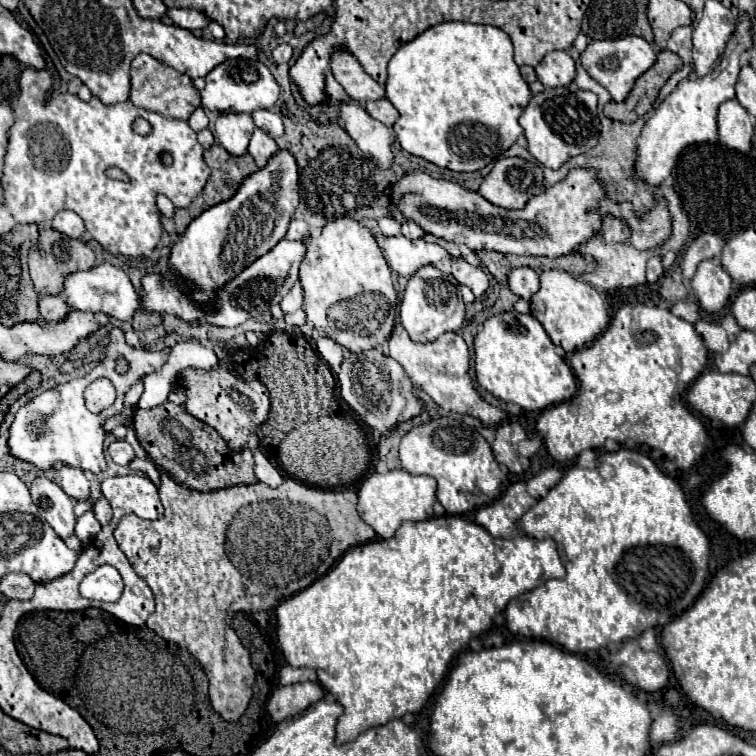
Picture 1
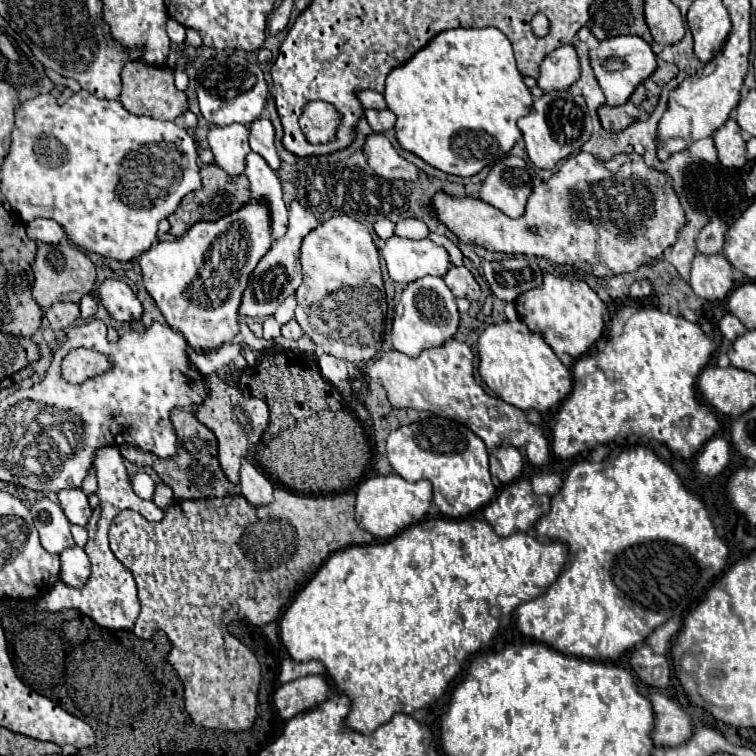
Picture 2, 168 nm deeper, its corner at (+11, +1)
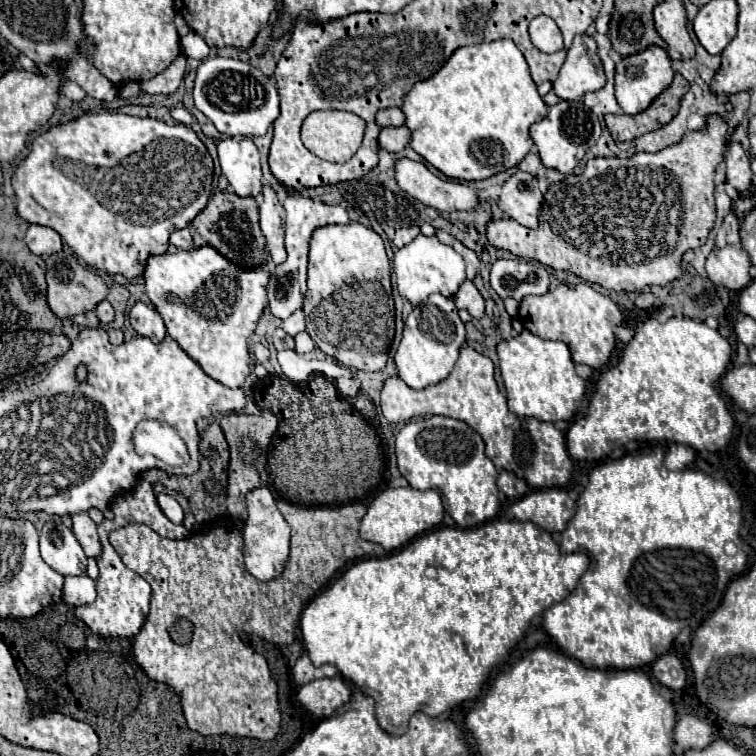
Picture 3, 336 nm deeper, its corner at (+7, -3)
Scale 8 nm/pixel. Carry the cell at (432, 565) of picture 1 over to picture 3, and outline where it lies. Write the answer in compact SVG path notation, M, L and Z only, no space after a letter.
M493 519L473 529L459 529L459 527L441 527L431 533L425 533L413 541L409 541L403 549L389 553L385 557L369 557L359 559L351 563L329 587L325 587L321 593L317 593L317 599L309 601L307 607L301 613L299 619L299 631L301 631L301 643L305 653L309 655L311 663L315 667L329 663L335 665L343 679L347 679L351 685L361 689L365 695L375 699L375 715L379 727L389 735L403 735L407 731L407 723L413 713L423 711L427 715L439 715L445 709L455 707L461 701L473 699L481 693L483 683L487 681L491 669L505 661L509 649L525 635L529 623L539 617L547 607L553 603L563 601L577 585L579 577L589 567L589 557L585 553L573 553L563 555L559 551L559 545L553 541L553 537L547 531L541 531L533 523L519 523L519 521L507 521L507 519Z

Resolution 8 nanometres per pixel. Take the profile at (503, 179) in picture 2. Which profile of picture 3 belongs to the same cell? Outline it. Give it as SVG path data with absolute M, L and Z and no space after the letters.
M515 171L503 185L497 199L499 209L525 227L537 227L537 215L541 207L541 191L537 179L531 173Z

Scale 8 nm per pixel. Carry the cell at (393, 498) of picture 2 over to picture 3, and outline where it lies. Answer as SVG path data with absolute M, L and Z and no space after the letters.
M413 487L399 489L383 489L367 507L367 513L361 521L361 537L365 541L373 541L383 545L387 551L401 549L413 537L437 527L443 519L443 503L441 495L433 489L417 491Z

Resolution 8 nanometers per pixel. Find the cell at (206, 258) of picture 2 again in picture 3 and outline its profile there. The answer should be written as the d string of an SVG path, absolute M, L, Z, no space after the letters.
M215 247L153 255L147 259L145 291L165 321L167 333L201 369L225 387L241 387L251 373L247 339L265 307L269 263L265 267L237 267Z

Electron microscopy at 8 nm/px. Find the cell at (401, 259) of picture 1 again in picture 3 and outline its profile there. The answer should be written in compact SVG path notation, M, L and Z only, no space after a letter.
M419 235L409 245L395 251L393 269L399 293L413 305L423 303L431 293L443 293L451 297L465 279L463 257L453 247L439 243L437 237L423 237L423 235Z

